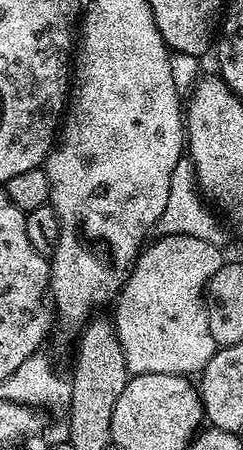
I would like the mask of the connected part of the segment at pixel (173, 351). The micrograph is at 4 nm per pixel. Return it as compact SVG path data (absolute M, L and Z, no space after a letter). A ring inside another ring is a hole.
M187 235L154 240L143 248L126 274L116 298L118 310L112 314L126 368L131 374L201 374L216 348L212 331L208 331L206 285L224 263L223 250Z

